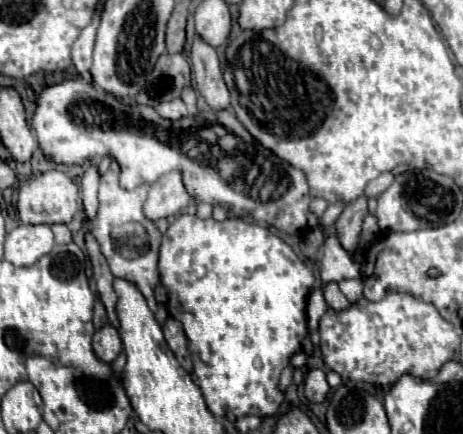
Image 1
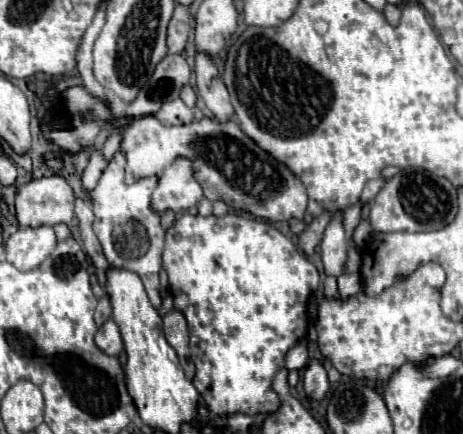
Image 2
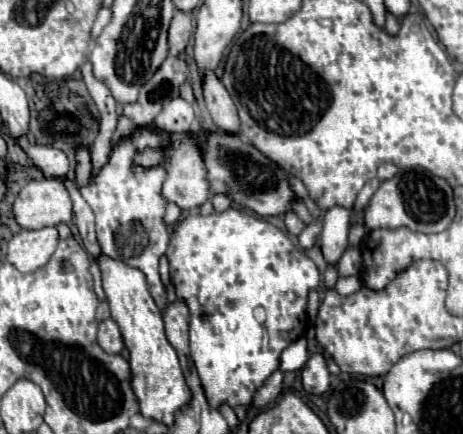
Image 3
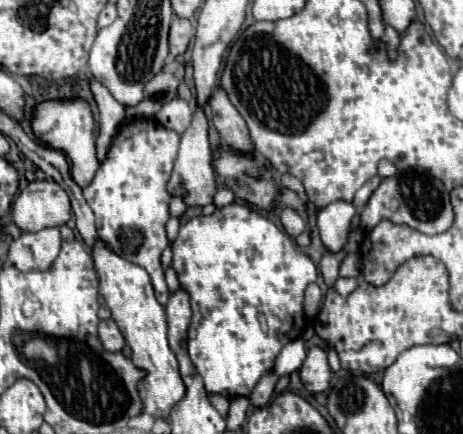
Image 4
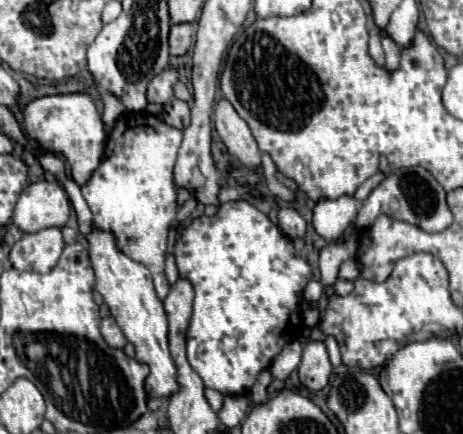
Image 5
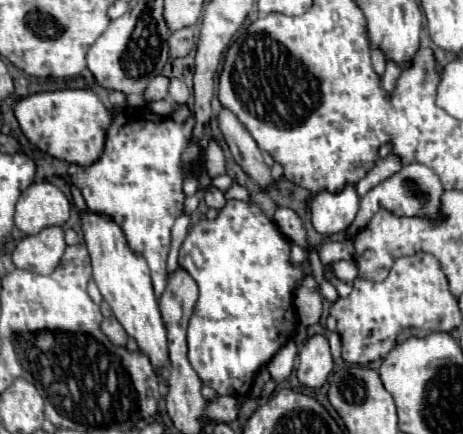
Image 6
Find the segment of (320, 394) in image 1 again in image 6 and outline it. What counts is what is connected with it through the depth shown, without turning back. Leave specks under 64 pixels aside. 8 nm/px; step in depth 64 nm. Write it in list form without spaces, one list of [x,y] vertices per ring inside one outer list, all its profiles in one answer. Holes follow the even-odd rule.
[[[324,336],[308,338],[298,356],[298,380],[308,388],[320,388],[326,384],[332,366],[334,362],[330,356],[328,340]]]

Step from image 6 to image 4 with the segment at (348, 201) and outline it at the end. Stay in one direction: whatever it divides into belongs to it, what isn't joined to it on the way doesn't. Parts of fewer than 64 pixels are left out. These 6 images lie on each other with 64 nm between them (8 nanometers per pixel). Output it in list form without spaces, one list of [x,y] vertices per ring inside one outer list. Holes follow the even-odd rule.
[[[332,202],[326,208],[318,210],[318,230],[322,244],[328,252],[340,252],[348,242],[350,222],[356,214],[356,208],[350,202]]]

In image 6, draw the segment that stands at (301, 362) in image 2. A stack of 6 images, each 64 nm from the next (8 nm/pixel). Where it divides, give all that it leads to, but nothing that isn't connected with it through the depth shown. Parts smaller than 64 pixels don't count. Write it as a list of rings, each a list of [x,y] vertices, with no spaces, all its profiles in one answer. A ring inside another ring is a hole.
[[[288,342],[284,348],[280,348],[280,352],[268,362],[268,372],[272,380],[284,382],[294,368],[296,356],[298,356],[298,346],[294,342]]]

